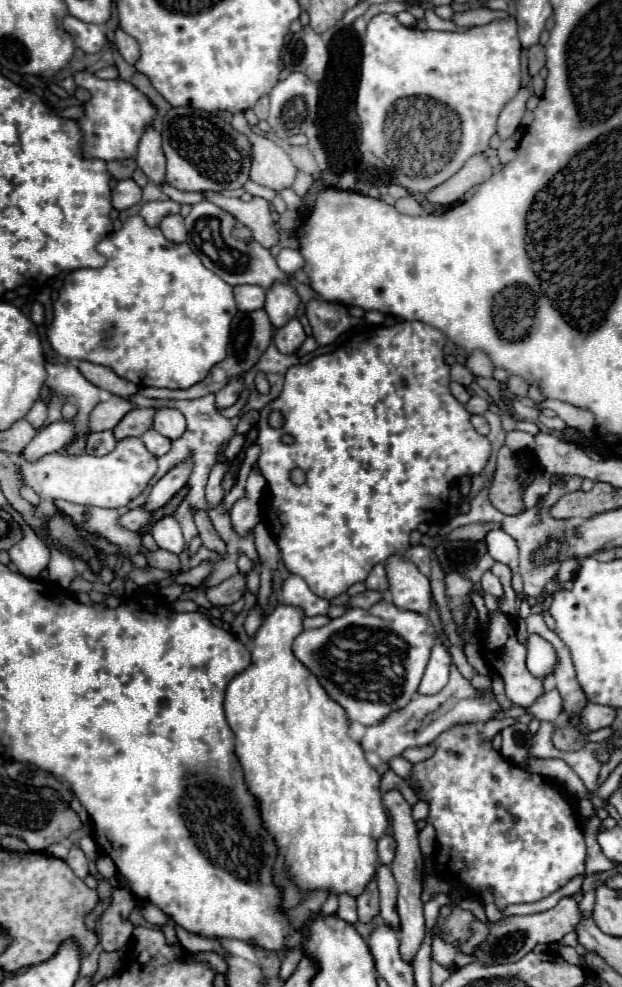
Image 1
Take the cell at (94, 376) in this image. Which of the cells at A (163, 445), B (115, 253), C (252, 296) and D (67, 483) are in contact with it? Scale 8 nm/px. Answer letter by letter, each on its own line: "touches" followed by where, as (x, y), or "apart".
A: apart
B: touches (111, 370)
C: apart
D: apart

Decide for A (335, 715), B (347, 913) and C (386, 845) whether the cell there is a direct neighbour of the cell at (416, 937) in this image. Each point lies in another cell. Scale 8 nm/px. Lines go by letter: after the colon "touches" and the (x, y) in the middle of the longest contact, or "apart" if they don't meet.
A: touches (386, 811)
B: apart
C: touches (395, 847)

